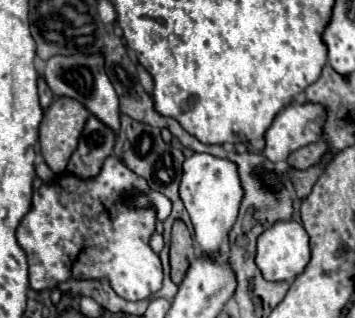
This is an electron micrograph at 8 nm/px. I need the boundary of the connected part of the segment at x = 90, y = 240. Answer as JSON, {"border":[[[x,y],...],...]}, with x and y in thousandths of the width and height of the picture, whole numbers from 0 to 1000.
{"border":[[[321,484],[287,516],[287,535],[259,560],[220,560],[208,547],[169,547],[152,572],[118,579],[96,597],[90,654],[62,686],[45,748],[79,805],[85,906],[113,918],[152,906],[186,881],[304,881],[321,918],[355,943],[411,943],[439,925],[456,899],[456,824],[451,805],[423,780],[423,742],[439,730],[439,660],[389,654],[372,635],[377,604],[406,610],[423,585],[400,553],[383,553],[355,528]]]}

